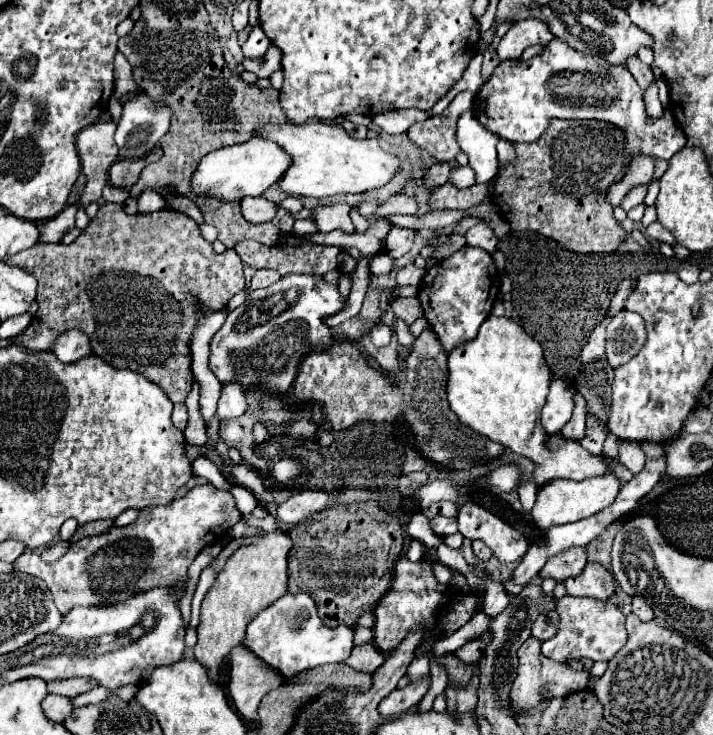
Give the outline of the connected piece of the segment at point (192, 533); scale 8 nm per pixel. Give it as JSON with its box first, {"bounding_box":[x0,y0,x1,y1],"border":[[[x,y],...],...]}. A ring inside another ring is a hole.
{"bounding_box":[16,484,242,614],"border":[[[200,484],[188,490],[188,494],[180,500],[174,500],[166,506],[152,506],[138,512],[138,518],[134,524],[116,528],[112,526],[100,536],[90,536],[74,542],[62,558],[48,564],[40,558],[38,552],[26,550],[16,562],[18,572],[26,572],[30,576],[42,578],[50,592],[54,594],[54,602],[62,614],[68,614],[74,606],[104,606],[104,604],[116,604],[128,600],[132,594],[150,590],[154,586],[172,586],[172,582],[180,582],[180,578],[188,578],[186,570],[196,558],[196,554],[214,542],[220,542],[226,538],[230,528],[242,518],[242,514],[236,508],[236,502],[230,492],[216,490],[212,484]]]}

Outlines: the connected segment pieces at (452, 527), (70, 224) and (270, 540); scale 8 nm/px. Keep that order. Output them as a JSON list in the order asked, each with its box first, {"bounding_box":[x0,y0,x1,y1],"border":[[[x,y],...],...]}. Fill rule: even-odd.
[{"bounding_box":[430,516,458,536],"border":[[[436,516],[430,520],[432,530],[438,536],[448,536],[458,532],[458,520],[456,518],[444,518],[444,516]]]},{"bounding_box":[40,206,74,242],"border":[[[68,206],[52,220],[40,226],[40,242],[60,242],[62,236],[74,228],[74,206]]]},{"bounding_box":[194,530,292,682],"border":[[[282,530],[264,532],[262,538],[250,546],[240,546],[226,562],[224,570],[216,576],[214,586],[208,590],[198,626],[198,644],[194,656],[198,662],[208,666],[210,678],[218,682],[218,666],[230,654],[232,648],[244,640],[244,630],[260,610],[270,606],[274,600],[288,592],[288,552],[292,540]]]}]

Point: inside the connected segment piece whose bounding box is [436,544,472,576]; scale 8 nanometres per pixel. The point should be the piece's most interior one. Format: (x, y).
(453, 558)

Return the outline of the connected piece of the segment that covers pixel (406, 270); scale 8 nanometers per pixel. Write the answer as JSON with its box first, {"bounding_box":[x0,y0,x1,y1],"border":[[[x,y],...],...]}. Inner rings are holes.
{"bounding_box":[396,262,426,286],"border":[[[408,262],[404,268],[400,268],[400,272],[398,272],[398,280],[396,280],[396,282],[398,282],[400,286],[404,286],[404,284],[414,284],[414,286],[418,286],[424,274],[426,274],[426,270],[416,268],[414,262]]]}

